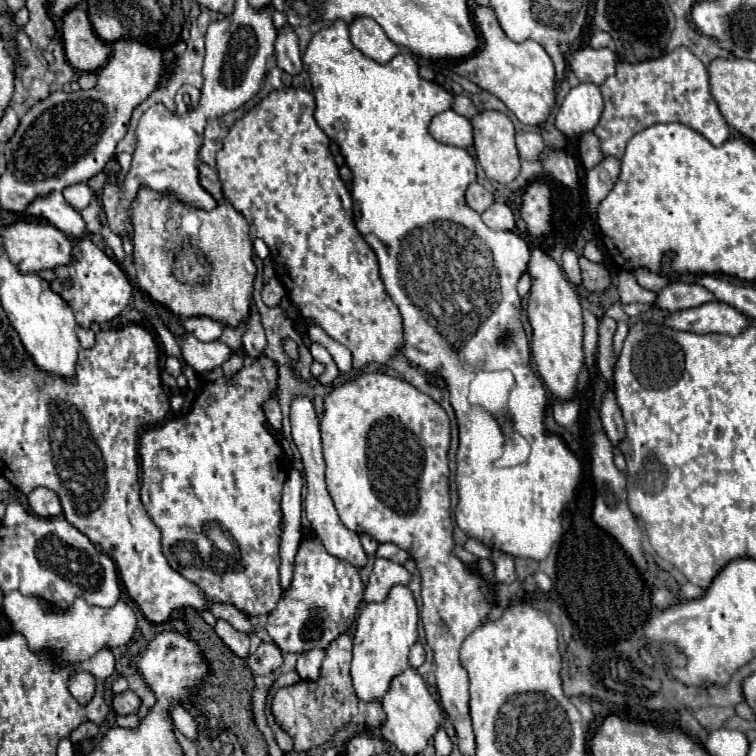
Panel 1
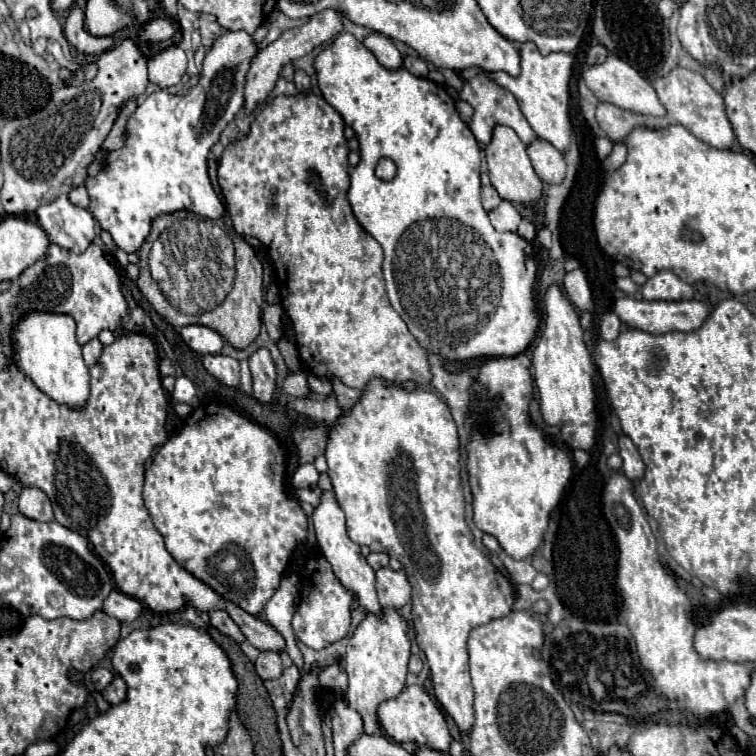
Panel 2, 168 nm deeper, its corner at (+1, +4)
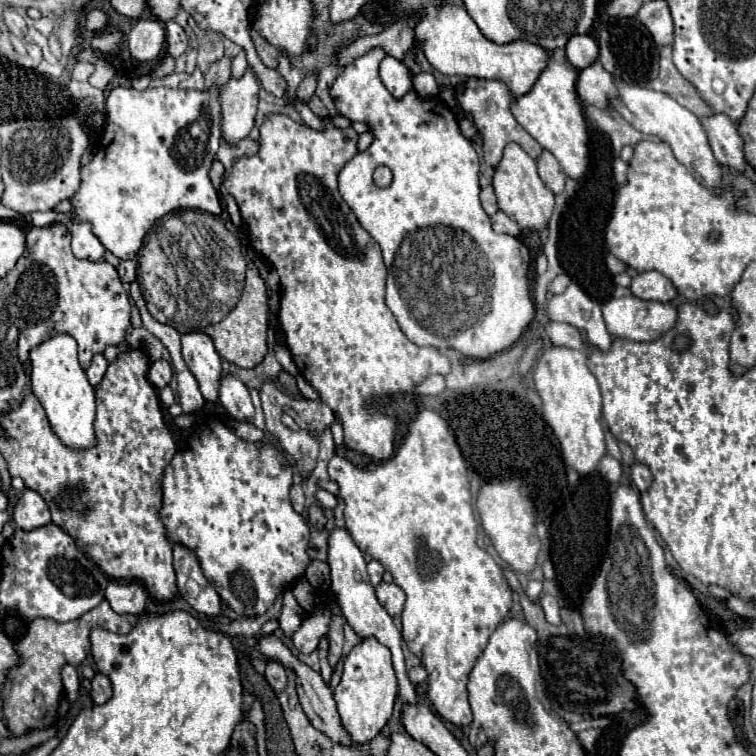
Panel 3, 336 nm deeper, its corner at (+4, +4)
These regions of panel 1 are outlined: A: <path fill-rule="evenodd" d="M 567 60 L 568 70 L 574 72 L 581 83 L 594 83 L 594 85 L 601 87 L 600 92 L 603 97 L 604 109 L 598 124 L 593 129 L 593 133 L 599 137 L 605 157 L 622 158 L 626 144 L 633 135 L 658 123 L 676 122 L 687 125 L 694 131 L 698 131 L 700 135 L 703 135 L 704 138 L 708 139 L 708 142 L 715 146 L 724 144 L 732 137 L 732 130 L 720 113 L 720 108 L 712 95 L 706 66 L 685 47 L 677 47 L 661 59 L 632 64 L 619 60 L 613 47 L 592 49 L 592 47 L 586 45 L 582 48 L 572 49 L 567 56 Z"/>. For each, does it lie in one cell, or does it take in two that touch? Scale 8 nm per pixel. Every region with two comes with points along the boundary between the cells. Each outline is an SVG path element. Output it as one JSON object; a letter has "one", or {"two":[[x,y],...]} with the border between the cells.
{"A":{"two":[[618,59],[615,72],[601,86]]}}

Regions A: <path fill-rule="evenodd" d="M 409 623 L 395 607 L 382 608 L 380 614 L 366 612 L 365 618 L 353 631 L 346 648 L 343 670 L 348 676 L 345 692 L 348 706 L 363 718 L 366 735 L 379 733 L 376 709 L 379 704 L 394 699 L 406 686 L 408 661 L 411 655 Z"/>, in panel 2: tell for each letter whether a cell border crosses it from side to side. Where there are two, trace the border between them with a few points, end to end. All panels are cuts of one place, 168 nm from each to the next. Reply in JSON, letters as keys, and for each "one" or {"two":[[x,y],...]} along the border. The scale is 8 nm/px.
{"A":"one"}

